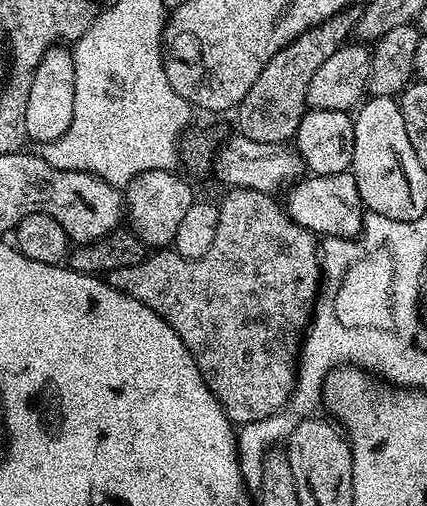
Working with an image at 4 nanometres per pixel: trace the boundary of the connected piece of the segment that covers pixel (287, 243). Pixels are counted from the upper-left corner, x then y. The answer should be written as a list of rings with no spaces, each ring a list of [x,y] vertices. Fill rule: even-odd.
[[[233,188],[226,193],[228,196],[221,200],[219,204],[219,217],[217,218],[217,234],[213,238],[213,246],[209,246],[209,254],[205,254],[200,260],[190,260],[180,256],[174,250],[155,250],[148,255],[147,259],[137,262],[137,266],[121,266],[121,270],[113,270],[106,273],[107,283],[112,284],[117,290],[137,298],[149,310],[153,310],[185,342],[189,354],[193,354],[193,362],[197,370],[201,370],[201,378],[205,378],[205,386],[221,402],[225,414],[231,419],[232,424],[242,426],[261,422],[270,416],[276,416],[283,411],[287,400],[291,397],[291,391],[295,388],[295,374],[297,371],[297,340],[294,340],[295,331],[306,329],[313,316],[313,309],[320,295],[321,288],[321,244],[316,233],[311,232],[305,226],[291,220],[286,207],[282,203],[275,201],[274,195],[258,192],[252,188]]]

